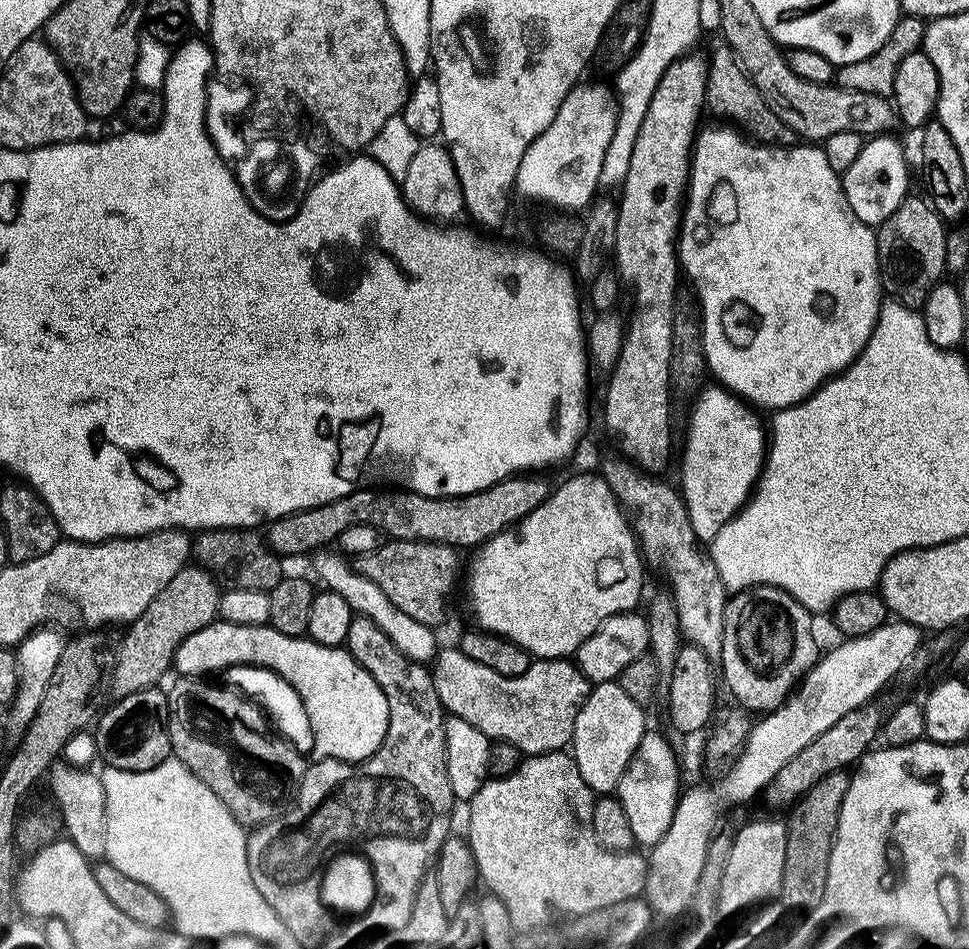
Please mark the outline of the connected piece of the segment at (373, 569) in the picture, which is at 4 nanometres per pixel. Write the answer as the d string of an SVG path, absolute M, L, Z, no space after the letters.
M388 540L381 543L380 548L374 550L374 554L359 557L358 570L366 578L370 578L370 582L374 582L374 586L381 588L382 594L386 594L386 598L390 598L390 602L394 602L394 606L398 606L398 610L402 610L402 614L414 618L414 622L422 622L422 626L440 630L440 627L452 616L452 595L456 592L456 579L459 576L461 579L462 576L460 556L461 553L457 549L447 548L444 544Z

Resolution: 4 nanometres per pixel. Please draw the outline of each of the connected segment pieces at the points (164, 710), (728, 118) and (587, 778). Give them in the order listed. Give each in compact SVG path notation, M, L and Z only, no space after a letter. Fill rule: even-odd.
M157 686L155 688L147 688L142 690L138 694L130 694L123 698L117 699L115 701L116 705L105 714L100 720L100 725L97 726L96 730L94 728L94 737L96 741L96 750L99 759L105 760L105 765L108 768L117 768L123 772L149 772L150 770L158 770L158 766L162 766L162 762L173 759L172 754L172 739L170 738L170 702L168 701L168 692L163 689L163 687Z
M723 50L716 57L711 57L708 66L706 108L709 113L721 116L724 119L721 121L731 122L737 129L743 130L749 137L754 138L755 143L769 146L792 146L797 143L798 137L783 124L777 114L774 114L774 110L767 105L762 94L756 89L755 82L744 72L735 53L729 50Z
M617 681L595 685L589 693L575 723L572 755L586 786L590 786L593 793L612 794L619 789L620 779L648 731L644 712L643 705L634 702Z

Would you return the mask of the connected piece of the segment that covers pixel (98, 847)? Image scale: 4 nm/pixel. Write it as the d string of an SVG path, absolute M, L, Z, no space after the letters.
M66 762L54 764L48 783L62 814L62 826L67 837L89 861L101 861L108 853L106 846L106 796L103 779L95 778L92 770L74 767Z

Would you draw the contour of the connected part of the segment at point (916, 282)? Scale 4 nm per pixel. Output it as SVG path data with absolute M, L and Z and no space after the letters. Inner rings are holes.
M916 194L908 199L890 214L885 224L879 225L876 241L878 242L878 258L880 259L880 280L884 283L884 291L899 304L905 304L913 310L923 309L931 292L945 279L947 266L947 238L949 229L945 221L941 220L935 208L927 199L919 200Z

